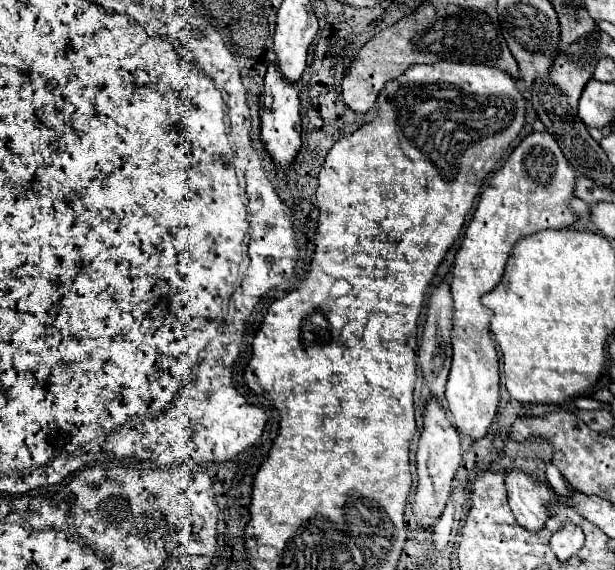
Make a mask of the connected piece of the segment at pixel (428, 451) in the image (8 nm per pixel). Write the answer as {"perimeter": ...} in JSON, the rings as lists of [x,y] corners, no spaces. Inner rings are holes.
{"perimeter":[[[429,397],[423,411],[423,431],[417,445],[417,489],[411,499],[411,509],[415,515],[415,521],[419,529],[429,529],[435,525],[435,521],[441,517],[449,493],[451,493],[451,481],[455,477],[455,471],[461,465],[461,437],[457,435],[453,423],[447,417],[447,411],[441,407],[441,403],[435,397]]]}

